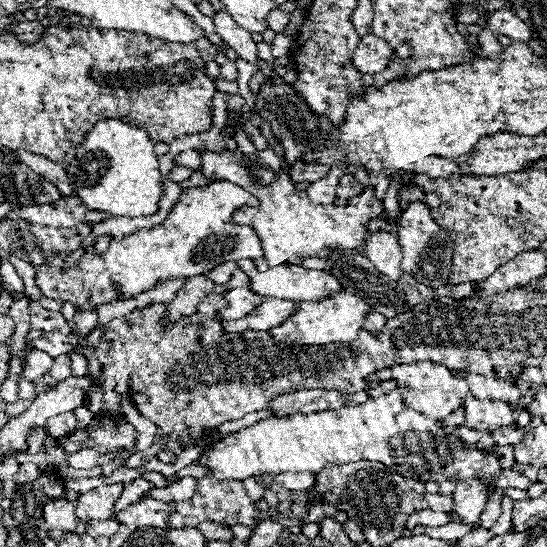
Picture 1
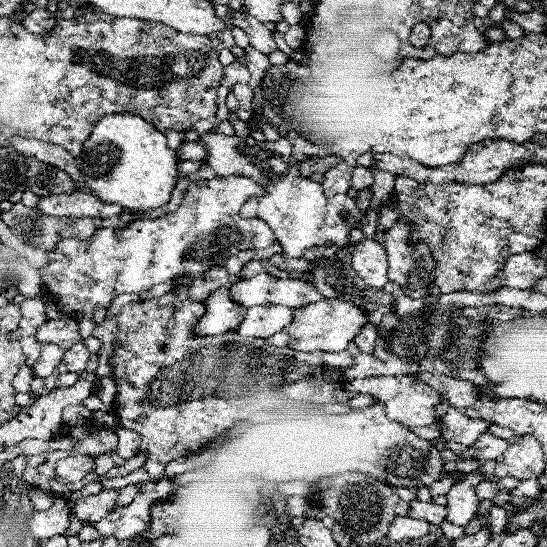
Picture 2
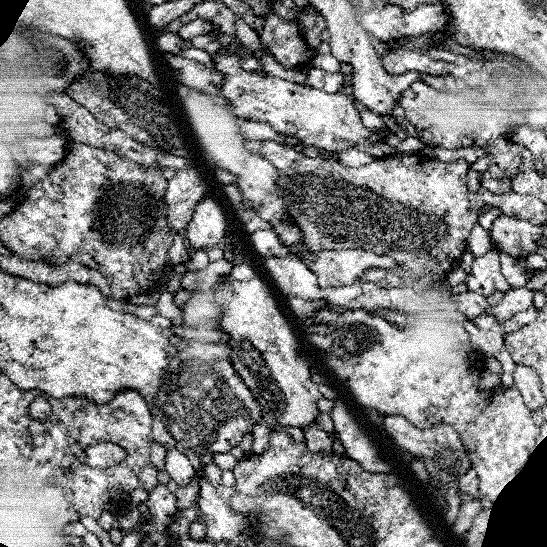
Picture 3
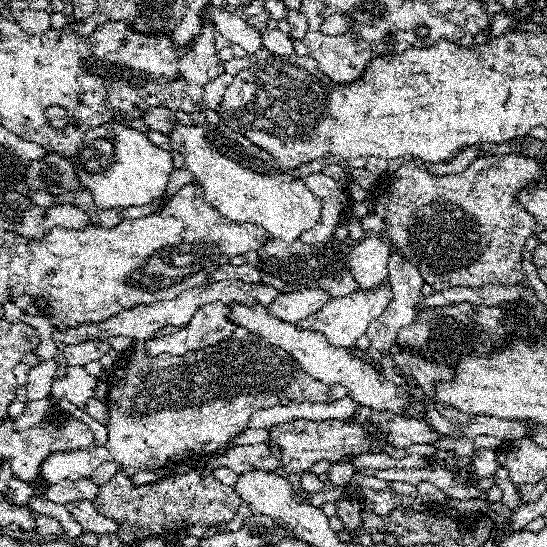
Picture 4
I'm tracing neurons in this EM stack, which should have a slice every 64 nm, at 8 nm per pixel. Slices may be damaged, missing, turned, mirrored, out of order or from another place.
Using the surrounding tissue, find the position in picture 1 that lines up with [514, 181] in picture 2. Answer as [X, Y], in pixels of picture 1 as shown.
[527, 171]

